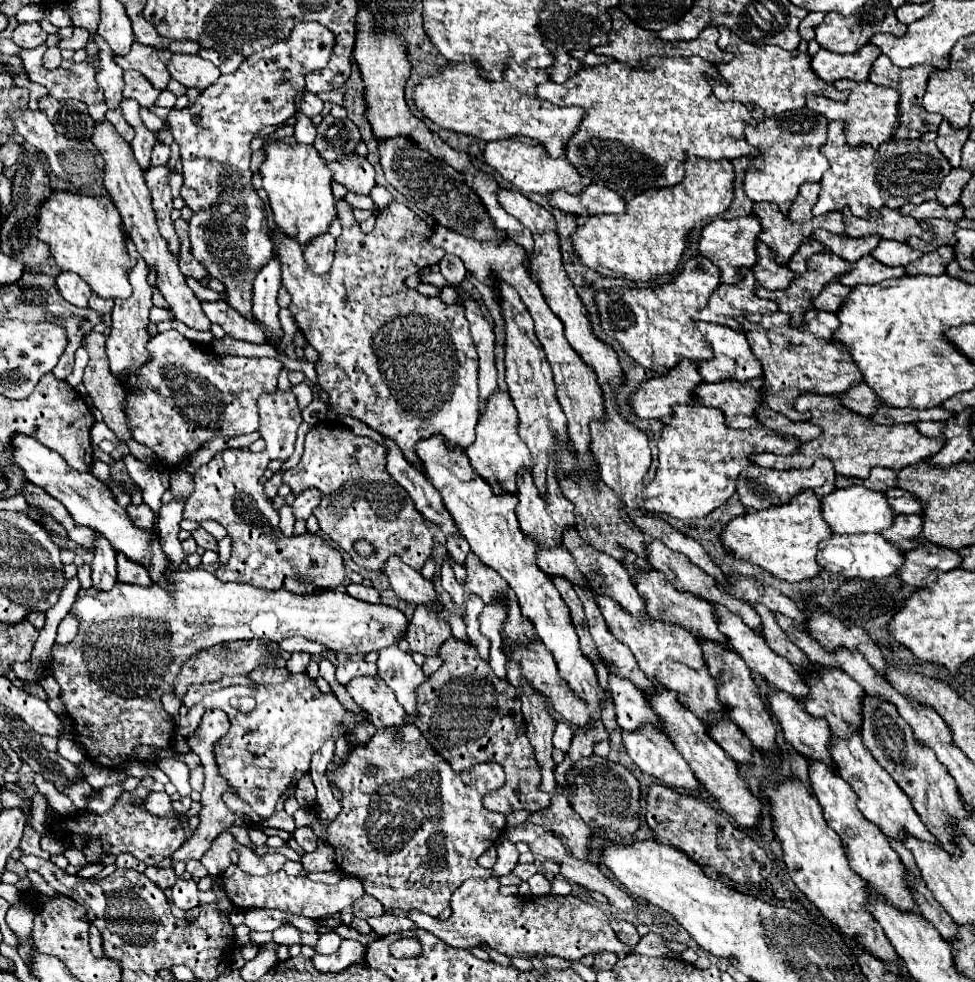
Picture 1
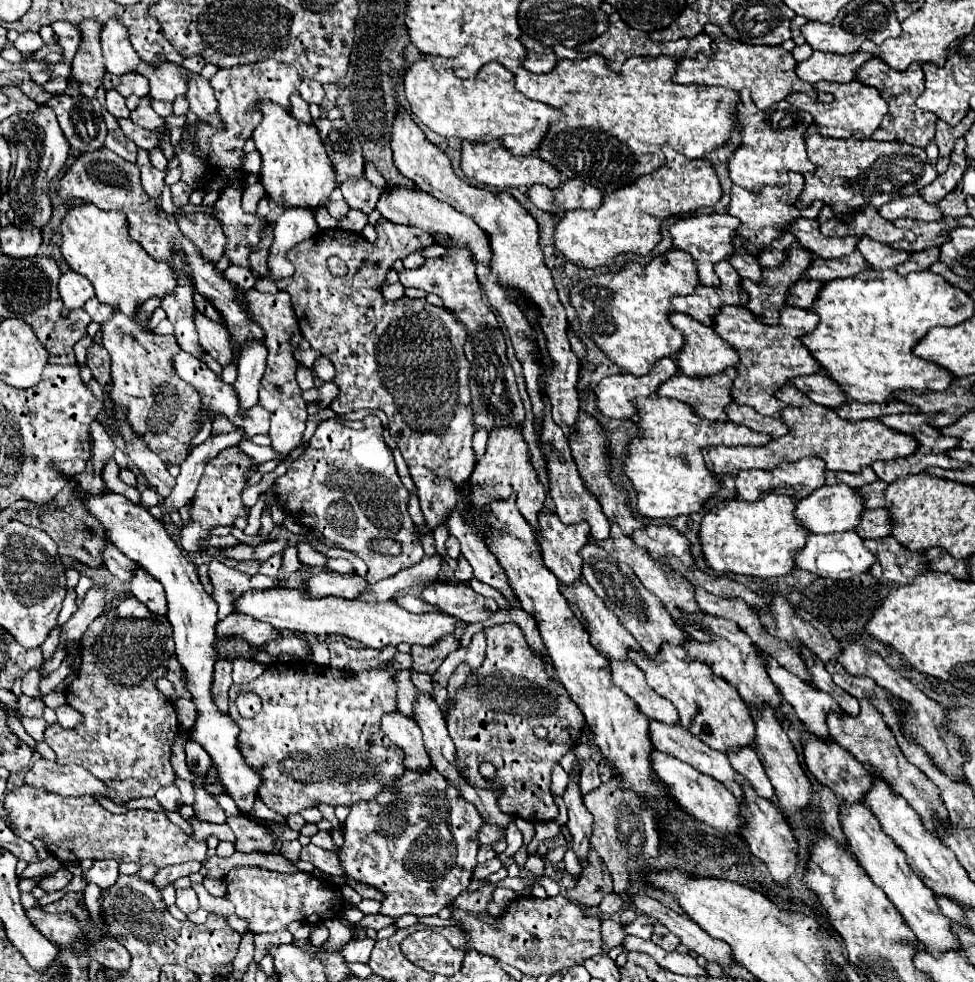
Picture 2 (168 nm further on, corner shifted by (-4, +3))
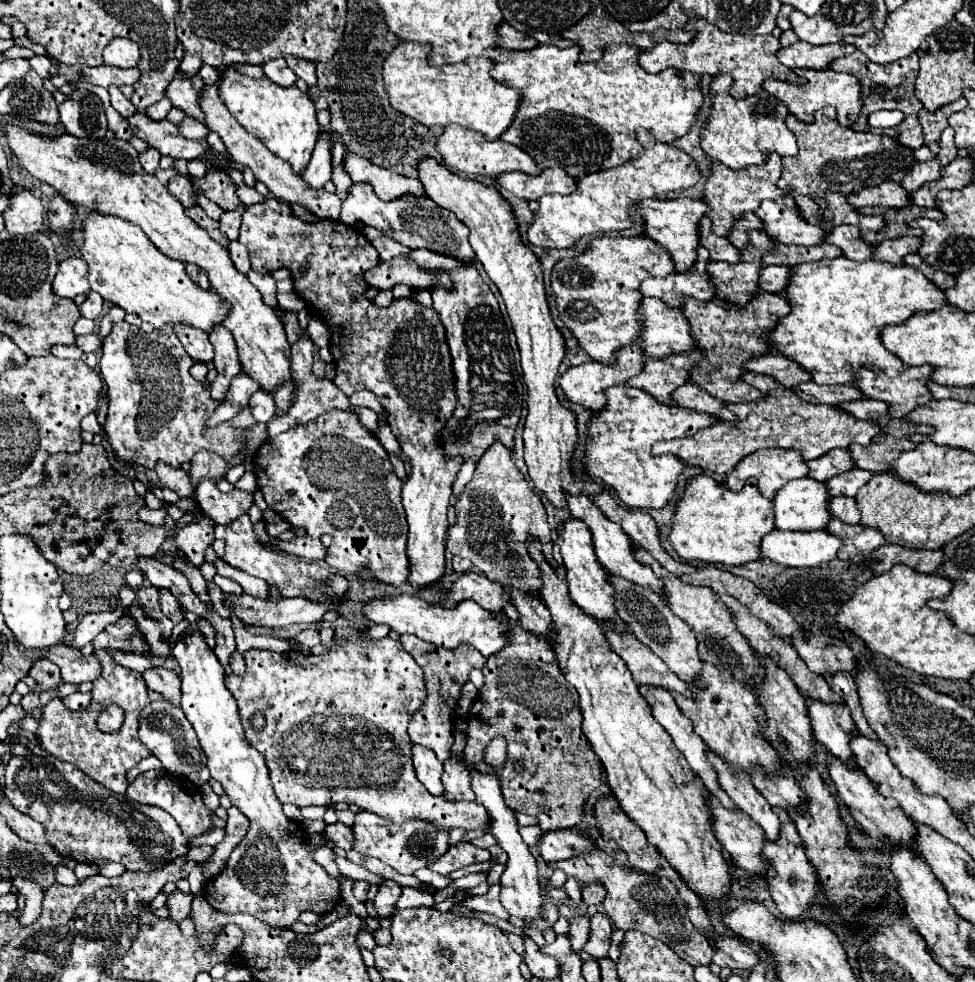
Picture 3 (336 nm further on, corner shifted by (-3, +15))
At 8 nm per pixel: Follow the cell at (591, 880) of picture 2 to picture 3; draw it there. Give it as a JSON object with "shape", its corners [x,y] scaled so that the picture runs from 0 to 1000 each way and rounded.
{"shape":[[[611,898],[603,900],[601,904],[597,904],[597,914],[599,914],[599,919],[601,919],[603,923],[615,921],[615,919],[619,916],[619,912],[622,912],[622,904],[617,904],[617,902],[611,900]]]}

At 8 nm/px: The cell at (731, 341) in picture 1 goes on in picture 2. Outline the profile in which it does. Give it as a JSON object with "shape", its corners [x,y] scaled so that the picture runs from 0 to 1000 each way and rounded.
{"shape":[[[696,318],[686,320],[686,328],[694,336],[698,336],[698,340],[703,342],[703,350],[701,350],[698,358],[694,363],[690,363],[694,367],[694,375],[696,375],[698,381],[709,383],[709,385],[721,385],[721,383],[729,383],[729,381],[742,379],[742,377],[746,377],[746,375],[750,375],[750,373],[756,371],[756,367],[758,367],[756,358],[744,346],[739,346],[729,332],[717,330],[709,322],[696,320]]]}

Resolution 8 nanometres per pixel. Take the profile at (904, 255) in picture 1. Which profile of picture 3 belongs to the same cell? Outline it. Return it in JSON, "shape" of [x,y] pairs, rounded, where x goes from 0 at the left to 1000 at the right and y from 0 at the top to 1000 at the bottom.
{"shape":[[[872,228],[853,232],[853,238],[849,240],[849,246],[851,248],[855,246],[859,253],[864,253],[866,261],[874,263],[874,265],[888,265],[888,263],[896,261],[896,251],[890,248],[888,244],[884,244],[882,236]]]}

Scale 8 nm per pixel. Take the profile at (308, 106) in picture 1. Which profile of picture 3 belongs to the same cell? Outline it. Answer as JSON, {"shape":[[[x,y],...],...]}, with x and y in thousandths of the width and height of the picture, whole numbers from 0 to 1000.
{"shape":[[[299,59],[299,61],[293,61],[295,63],[295,67],[297,67],[297,71],[299,73],[304,73],[304,77],[306,79],[310,79],[316,88],[322,88],[324,86],[324,65],[316,65],[316,61],[304,61],[304,59]]]}

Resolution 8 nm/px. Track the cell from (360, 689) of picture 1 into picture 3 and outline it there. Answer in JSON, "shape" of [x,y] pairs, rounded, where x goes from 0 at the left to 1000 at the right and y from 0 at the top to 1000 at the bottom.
{"shape":[[[423,758],[423,776],[427,782],[429,794],[439,802],[441,809],[451,811],[455,807],[451,790],[453,790],[453,776],[447,772],[447,768],[433,758]]]}

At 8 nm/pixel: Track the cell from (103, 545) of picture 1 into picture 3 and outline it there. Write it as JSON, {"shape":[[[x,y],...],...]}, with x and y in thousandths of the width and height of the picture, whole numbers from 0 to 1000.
{"shape":[[[43,670],[39,672],[33,682],[31,682],[31,688],[35,692],[39,692],[39,705],[45,705],[45,703],[51,703],[55,699],[62,697],[62,680],[57,676],[53,676],[49,670]]]}

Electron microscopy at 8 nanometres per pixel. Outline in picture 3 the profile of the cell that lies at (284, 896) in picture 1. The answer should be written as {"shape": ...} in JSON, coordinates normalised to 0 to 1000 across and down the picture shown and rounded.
{"shape":[[[197,642],[197,646],[183,648],[176,664],[187,682],[185,721],[203,747],[215,788],[228,798],[238,821],[256,835],[256,845],[236,870],[230,888],[211,898],[211,916],[226,929],[252,929],[281,945],[297,945],[297,941],[306,937],[306,931],[314,927],[324,931],[341,929],[349,916],[349,900],[318,874],[318,862],[312,855],[312,847],[304,837],[291,831],[289,819],[279,807],[271,770],[252,756],[246,723],[230,699],[230,680],[211,656],[209,646]]]}

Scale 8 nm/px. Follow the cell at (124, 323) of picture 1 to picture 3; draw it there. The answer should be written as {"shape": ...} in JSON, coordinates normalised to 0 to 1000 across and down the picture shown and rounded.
{"shape":[[[119,328],[115,330],[115,338],[105,346],[105,350],[107,350],[105,352],[107,363],[103,367],[103,381],[113,405],[107,440],[119,460],[119,466],[123,466],[125,470],[146,473],[148,477],[158,477],[162,468],[170,470],[176,477],[183,477],[185,473],[195,470],[197,464],[207,456],[213,456],[222,462],[230,462],[232,468],[238,466],[242,456],[248,456],[250,446],[246,438],[258,434],[258,430],[263,428],[252,415],[252,420],[246,420],[246,424],[234,430],[234,436],[219,436],[209,440],[209,430],[217,424],[224,409],[219,409],[215,405],[215,399],[195,383],[195,373],[199,371],[199,367],[191,360],[189,352],[178,340],[176,331],[169,330],[166,336],[158,336],[156,340],[150,340],[144,334],[133,332],[131,328]]]}

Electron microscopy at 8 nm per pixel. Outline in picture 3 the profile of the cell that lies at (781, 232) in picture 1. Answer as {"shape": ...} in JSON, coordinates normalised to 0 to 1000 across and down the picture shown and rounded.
{"shape":[[[796,155],[790,159],[788,167],[779,167],[779,169],[771,169],[763,173],[749,173],[747,169],[732,163],[730,175],[732,177],[730,181],[726,181],[722,191],[724,193],[722,206],[728,212],[726,222],[730,224],[730,236],[734,236],[736,240],[747,240],[751,234],[751,228],[757,226],[763,216],[773,216],[784,202],[804,200],[804,193],[796,191],[796,185],[802,179],[802,159]]]}

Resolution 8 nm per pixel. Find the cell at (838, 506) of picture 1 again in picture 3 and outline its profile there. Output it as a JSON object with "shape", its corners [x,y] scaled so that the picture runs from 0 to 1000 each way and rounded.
{"shape":[[[825,485],[821,489],[808,491],[794,507],[794,534],[798,540],[841,540],[847,538],[853,530],[853,521],[849,519],[851,503],[845,491],[835,489],[831,485]]]}

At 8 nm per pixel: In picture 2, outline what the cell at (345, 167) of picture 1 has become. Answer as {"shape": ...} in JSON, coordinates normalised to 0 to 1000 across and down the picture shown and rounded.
{"shape":[[[368,181],[368,183],[356,183],[350,189],[352,202],[358,208],[358,212],[370,214],[372,218],[381,218],[385,214],[387,208],[387,198],[389,193],[376,183],[376,181]]]}

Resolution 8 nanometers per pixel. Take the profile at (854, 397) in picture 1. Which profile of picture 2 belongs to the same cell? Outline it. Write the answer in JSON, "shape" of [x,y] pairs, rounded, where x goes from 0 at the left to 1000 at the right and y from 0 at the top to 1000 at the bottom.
{"shape":[[[844,379],[830,381],[830,383],[817,383],[811,387],[811,391],[819,395],[819,399],[830,403],[830,407],[834,407],[836,411],[842,411],[848,415],[856,415],[869,409],[865,397],[854,387],[850,387],[850,383],[846,383]]]}

